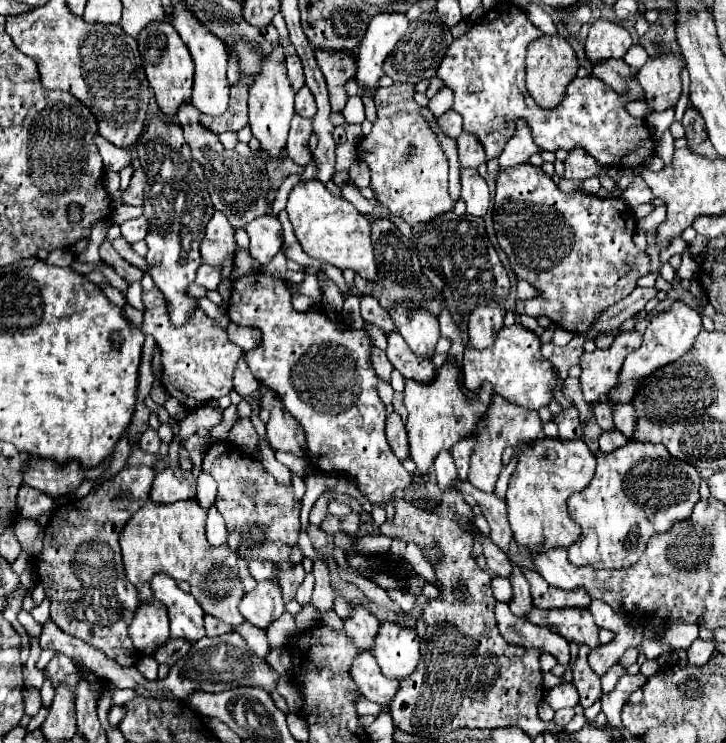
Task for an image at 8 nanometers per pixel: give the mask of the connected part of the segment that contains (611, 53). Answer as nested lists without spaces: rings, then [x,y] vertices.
[[[597,19],[587,35],[585,49],[587,49],[587,59],[591,63],[597,63],[601,59],[621,59],[627,49],[631,47],[633,39],[629,31],[613,21],[607,19]]]

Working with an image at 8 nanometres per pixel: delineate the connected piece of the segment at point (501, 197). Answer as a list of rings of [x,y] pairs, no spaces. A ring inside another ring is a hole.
[[[525,161],[499,169],[495,211],[511,211],[493,213],[499,247],[505,251],[511,269],[519,279],[543,291],[535,303],[519,303],[517,313],[545,315],[561,329],[587,333],[607,307],[637,287],[639,277],[649,275],[649,255],[633,243],[637,223],[633,227],[633,213],[621,197],[599,199],[583,191],[563,193],[541,167]],[[629,263],[635,265],[633,271],[625,271]]]

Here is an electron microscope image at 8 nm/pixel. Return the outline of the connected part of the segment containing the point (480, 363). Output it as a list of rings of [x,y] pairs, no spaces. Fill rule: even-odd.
[[[517,323],[509,327],[501,327],[495,335],[495,343],[489,349],[475,349],[471,345],[465,347],[463,379],[469,391],[477,391],[483,381],[489,381],[493,389],[505,399],[535,411],[541,409],[543,405],[549,405],[553,397],[553,389],[557,385],[555,367],[541,355],[539,335]]]

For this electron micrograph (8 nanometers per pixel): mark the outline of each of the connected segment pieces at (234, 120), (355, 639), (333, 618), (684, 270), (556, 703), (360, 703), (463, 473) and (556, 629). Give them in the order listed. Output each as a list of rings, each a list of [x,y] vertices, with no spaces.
[[[237,81],[231,87],[231,101],[223,115],[201,115],[199,121],[215,135],[225,131],[241,131],[247,125],[247,83]]]
[[[349,607],[351,619],[345,621],[345,635],[357,647],[359,653],[371,651],[377,639],[379,621],[367,607]]]
[[[334,610],[321,615],[319,621],[321,621],[321,623],[327,623],[327,625],[329,625],[331,629],[335,629],[335,631],[341,631],[344,626],[343,621],[337,617],[337,613]]]
[[[690,245],[686,247],[685,251],[681,255],[681,265],[677,272],[681,279],[693,279],[699,270],[699,265],[690,259],[689,250]]]
[[[561,683],[561,685],[557,685],[557,687],[553,687],[549,691],[547,701],[555,711],[563,709],[563,707],[575,707],[577,701],[579,701],[579,693],[577,693],[577,689],[573,685]]]
[[[357,695],[359,699],[357,699],[357,713],[359,715],[379,715],[381,713],[381,707],[379,705],[375,705],[375,703],[371,703],[371,701],[367,701],[363,695]]]
[[[465,439],[465,441],[459,441],[457,445],[453,445],[453,449],[451,449],[458,476],[462,480],[467,480],[468,477],[471,447],[473,447],[473,439]]]
[[[533,607],[525,619],[539,627],[547,627],[553,633],[561,633],[561,637],[565,637],[567,641],[575,641],[579,645],[587,643],[589,647],[599,645],[599,637],[597,637],[599,625],[593,621],[593,615],[589,609],[573,609],[573,607],[537,609]]]

